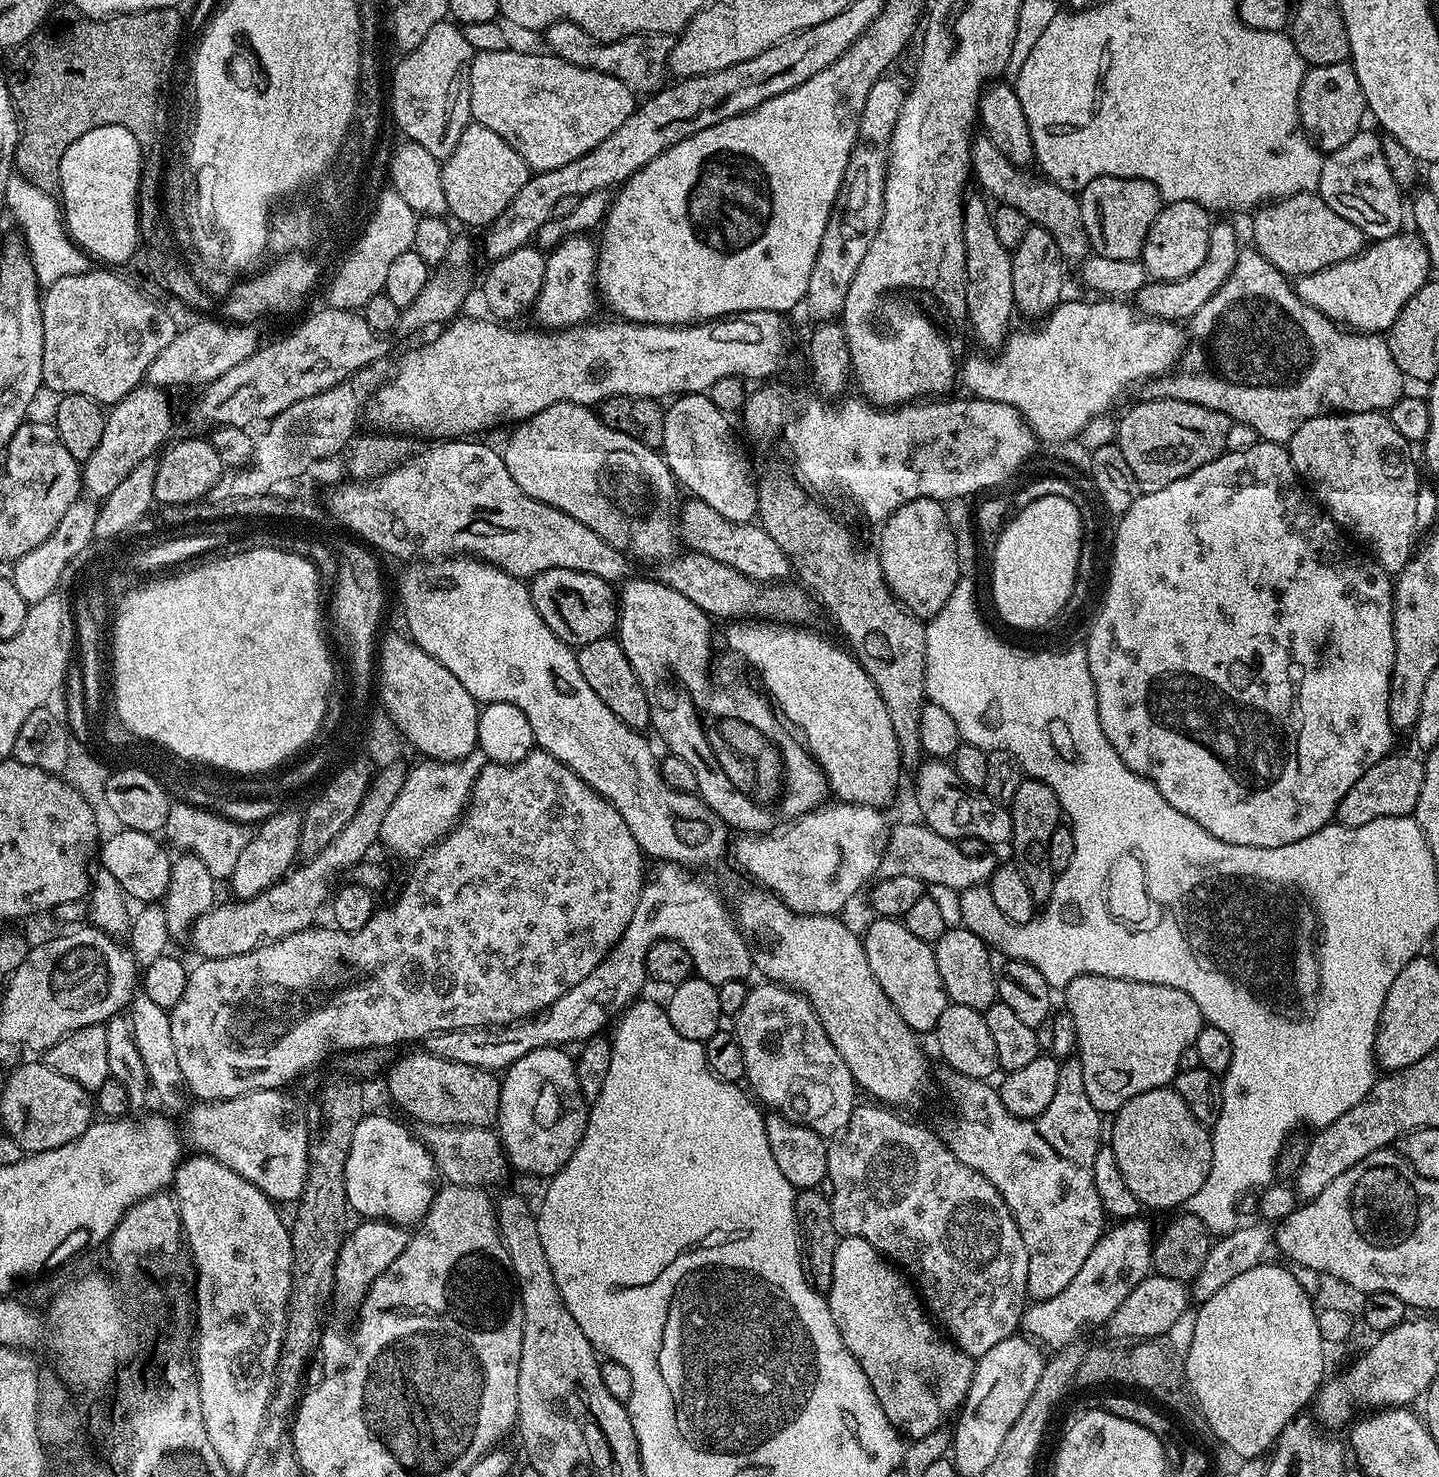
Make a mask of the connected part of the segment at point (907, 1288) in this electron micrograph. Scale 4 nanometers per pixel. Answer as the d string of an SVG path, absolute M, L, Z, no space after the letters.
M845 1236L834 1250L834 1278L830 1282L826 1299L830 1306L830 1314L834 1314L834 1326L838 1326L842 1342L846 1342L846 1350L854 1354L866 1378L870 1378L870 1386L882 1410L886 1410L886 1418L890 1418L897 1432L905 1437L915 1438L937 1431L943 1425L940 1423L948 1415L951 1417L963 1405L976 1366L973 1357L957 1348L933 1323L917 1289L903 1278L905 1279L880 1255L878 1249L866 1242L866 1238Z

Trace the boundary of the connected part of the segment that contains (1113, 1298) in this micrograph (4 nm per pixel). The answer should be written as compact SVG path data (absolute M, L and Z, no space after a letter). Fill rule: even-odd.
M1144 1218L1113 1223L1100 1237L1094 1250L1090 1250L1086 1262L1082 1262L1078 1274L1074 1274L1070 1286L1066 1286L1062 1294L1054 1294L1054 1298L1037 1300L1025 1307L1022 1317L1023 1331L1037 1345L1055 1350L1073 1343L1077 1339L1076 1331L1087 1324L1107 1325L1114 1310L1118 1310L1118 1306L1126 1302L1126 1294L1130 1294L1130 1290L1134 1290L1138 1282L1149 1276L1153 1243L1154 1228L1152 1232Z

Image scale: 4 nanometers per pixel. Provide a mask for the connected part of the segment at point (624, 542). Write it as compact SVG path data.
M558 402L519 421L513 428L516 429L502 447L502 455L506 470L510 470L510 478L514 478L530 498L562 510L562 514L570 514L570 518L578 518L582 526L590 526L598 538L610 542L614 550L625 552L633 561L645 560L652 566L677 555L682 488L657 449L606 426L587 404Z

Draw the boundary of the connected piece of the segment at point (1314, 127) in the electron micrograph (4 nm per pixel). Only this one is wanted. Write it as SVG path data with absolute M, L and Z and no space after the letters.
M1351 63L1309 67L1298 90L1298 114L1301 128L1321 153L1327 154L1346 146L1346 142L1361 131L1363 124L1360 123L1364 116L1366 120L1362 86L1358 86L1358 74L1352 69Z

